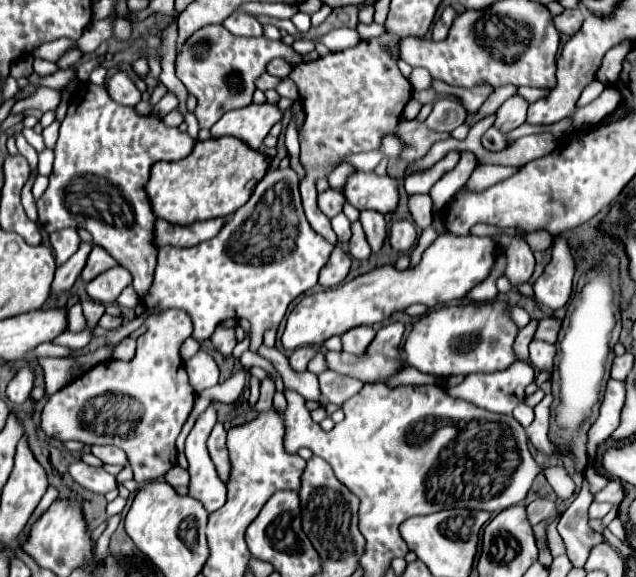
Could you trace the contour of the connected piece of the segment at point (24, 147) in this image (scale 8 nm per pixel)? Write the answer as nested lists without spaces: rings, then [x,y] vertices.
[[[19,133],[17,135],[17,149],[19,149],[19,153],[27,159],[27,163],[29,163],[29,167],[31,167],[31,173],[35,173],[37,175],[37,151],[25,141],[25,137]]]

